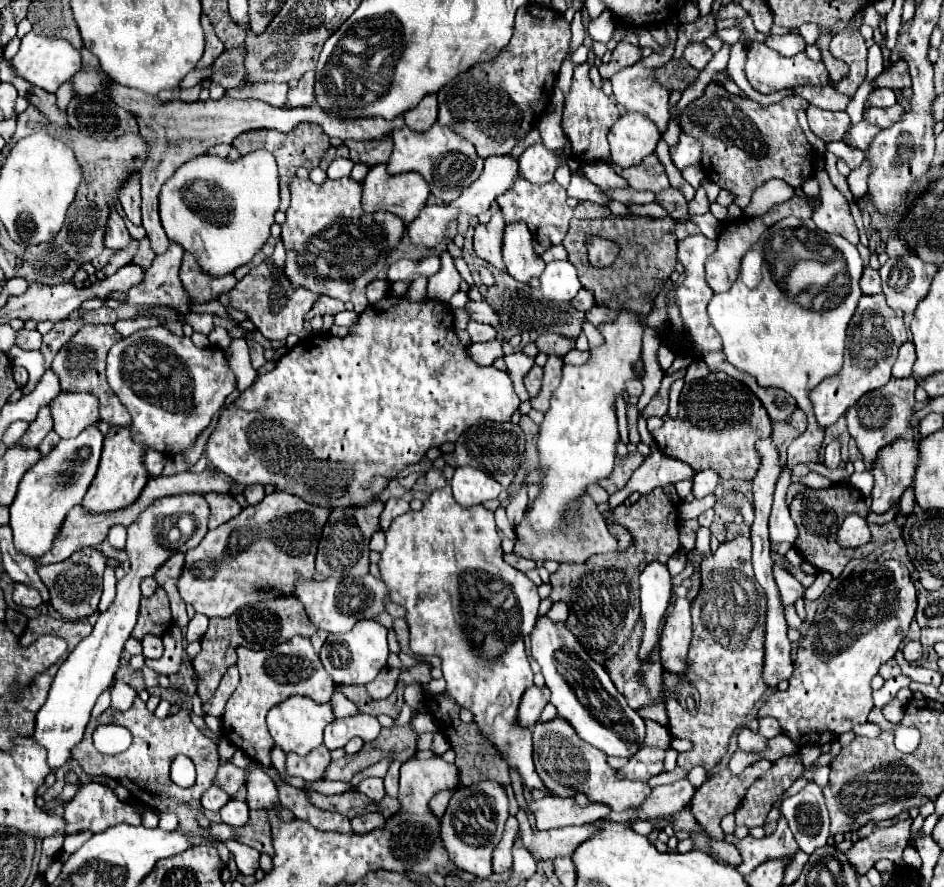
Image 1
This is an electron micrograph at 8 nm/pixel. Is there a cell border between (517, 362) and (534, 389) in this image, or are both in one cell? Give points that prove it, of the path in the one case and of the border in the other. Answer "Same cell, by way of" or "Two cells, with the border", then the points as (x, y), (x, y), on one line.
Two cells, with the border (529, 398), (526, 386), (524, 385), (524, 379), (526, 378), (526, 375), (529, 373), (529, 370), (532, 369), (532, 367), (534, 367), (535, 365)

